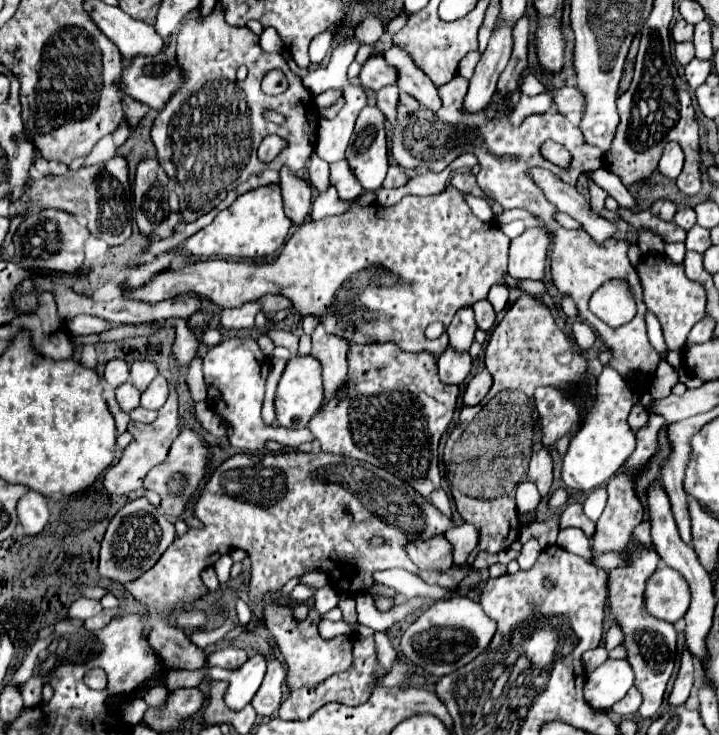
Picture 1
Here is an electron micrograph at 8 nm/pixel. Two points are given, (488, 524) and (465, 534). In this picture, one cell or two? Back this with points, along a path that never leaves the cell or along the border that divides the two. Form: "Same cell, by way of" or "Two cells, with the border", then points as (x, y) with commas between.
Two cells, with the border (466, 523), (476, 526), (478, 528), (479, 535), (477, 547), (471, 552), (471, 554), (469, 554), (469, 557), (466, 561), (466, 565)

